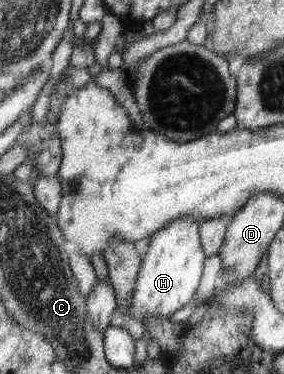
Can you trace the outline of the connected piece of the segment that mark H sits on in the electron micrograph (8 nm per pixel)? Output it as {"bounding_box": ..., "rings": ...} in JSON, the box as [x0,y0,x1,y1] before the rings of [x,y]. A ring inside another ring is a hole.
{"bounding_box":[131,218,208,322],"rings":[[[179,218],[150,239],[149,251],[143,257],[141,273],[132,296],[131,316],[136,320],[144,322],[149,314],[170,318],[174,312],[192,302],[208,256],[202,247],[201,222],[204,220]]]}

